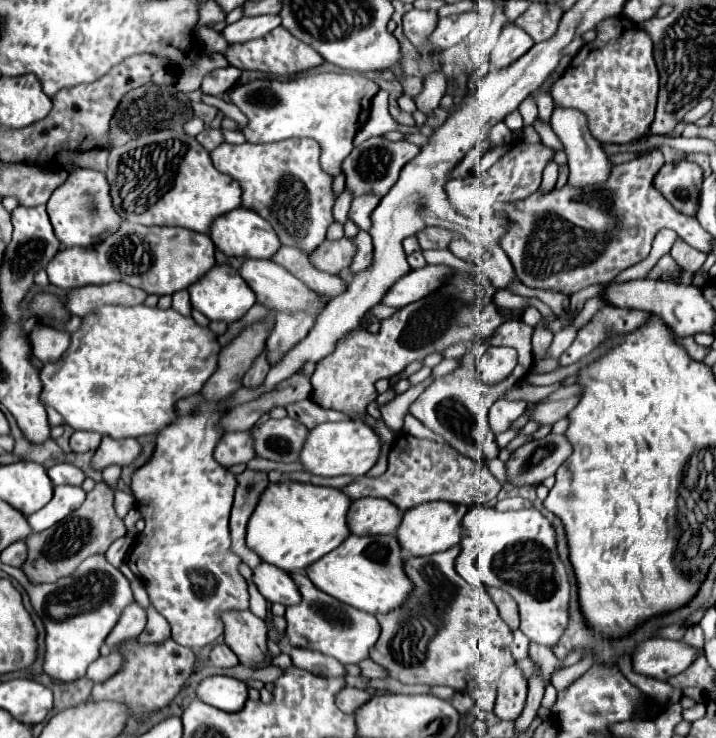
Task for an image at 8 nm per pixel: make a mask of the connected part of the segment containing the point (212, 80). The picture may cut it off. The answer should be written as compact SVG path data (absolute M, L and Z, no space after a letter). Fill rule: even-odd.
M233 66L219 68L219 70L213 70L205 76L201 90L203 90L203 94L209 94L209 96L221 96L221 94L229 92L237 84L239 78L241 78L239 68L233 68Z

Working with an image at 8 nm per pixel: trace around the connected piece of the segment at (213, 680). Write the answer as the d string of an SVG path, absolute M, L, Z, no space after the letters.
M207 676L199 682L195 694L201 702L223 712L239 712L247 702L247 684L229 676Z

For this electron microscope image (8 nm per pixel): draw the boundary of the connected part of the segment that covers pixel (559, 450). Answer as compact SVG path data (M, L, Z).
M549 434L517 448L509 458L507 474L515 486L533 486L555 474L571 456L573 446L565 434Z

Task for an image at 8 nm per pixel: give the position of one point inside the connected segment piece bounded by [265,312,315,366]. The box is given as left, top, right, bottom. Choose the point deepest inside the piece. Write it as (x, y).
(289, 329)

